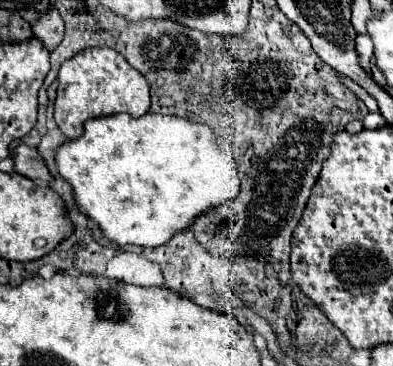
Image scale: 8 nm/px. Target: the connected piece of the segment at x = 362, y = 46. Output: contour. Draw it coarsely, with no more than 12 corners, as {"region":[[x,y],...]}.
{"region":[[368,34],[355,42],[360,64],[372,77],[373,42]]}

